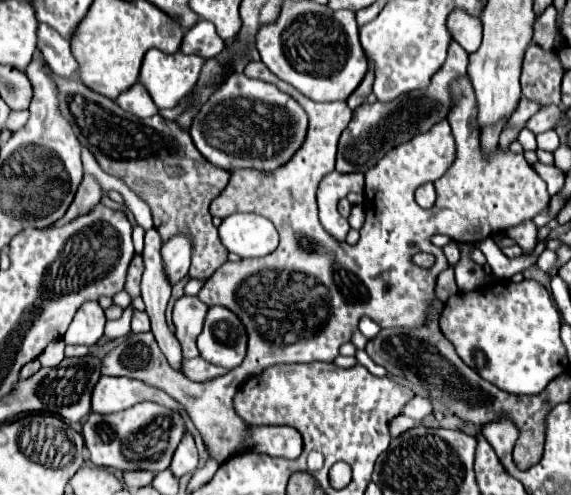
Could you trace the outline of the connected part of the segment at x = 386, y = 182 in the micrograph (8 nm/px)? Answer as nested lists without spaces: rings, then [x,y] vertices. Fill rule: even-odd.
[[[249,62],[245,74],[275,84],[279,90],[293,96],[309,116],[309,130],[303,146],[275,172],[231,168],[227,188],[211,202],[213,216],[227,218],[235,212],[255,212],[269,218],[281,236],[277,250],[263,258],[225,262],[199,292],[203,304],[225,306],[243,322],[249,338],[243,364],[209,382],[191,382],[185,374],[173,370],[163,360],[151,332],[129,334],[123,344],[107,352],[101,360],[101,374],[143,380],[177,400],[201,432],[209,454],[219,462],[231,458],[239,444],[243,444],[243,436],[251,430],[233,408],[233,396],[249,376],[259,376],[265,368],[281,362],[333,362],[339,356],[341,344],[351,342],[363,316],[371,316],[371,320],[381,326],[421,326],[425,322],[427,304],[435,298],[437,276],[449,266],[443,252],[431,244],[431,236],[447,234],[458,243],[477,244],[535,218],[547,208],[551,198],[547,184],[527,164],[523,154],[497,150],[489,160],[483,158],[479,126],[475,120],[475,94],[469,76],[463,76],[453,84],[455,106],[447,116],[451,126],[447,120],[441,120],[427,134],[419,134],[397,146],[379,160],[375,168],[367,170],[367,216],[361,228],[361,238],[355,246],[337,242],[319,224],[315,192],[321,178],[335,170],[337,140],[345,130],[345,124],[351,120],[347,102],[313,102],[295,92],[291,84],[271,76],[263,62]],[[427,182],[435,182],[437,202],[433,208],[423,210],[413,194]],[[417,252],[433,254],[435,264],[431,268],[415,266],[413,256]],[[261,270],[297,270],[305,276],[253,276]],[[337,270],[343,270],[345,276]]]

